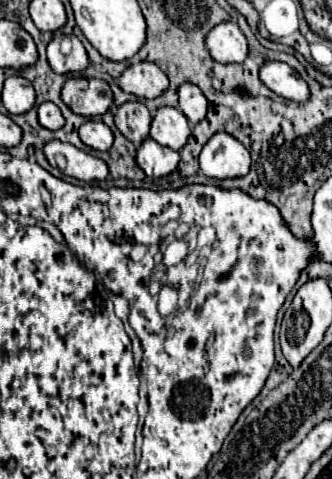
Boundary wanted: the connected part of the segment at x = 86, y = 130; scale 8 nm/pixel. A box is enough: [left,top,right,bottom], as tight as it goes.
[79,119,113,151]

